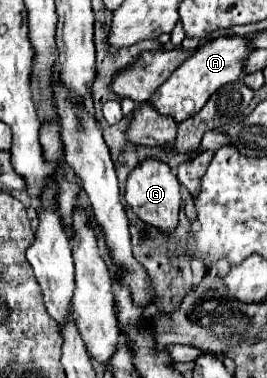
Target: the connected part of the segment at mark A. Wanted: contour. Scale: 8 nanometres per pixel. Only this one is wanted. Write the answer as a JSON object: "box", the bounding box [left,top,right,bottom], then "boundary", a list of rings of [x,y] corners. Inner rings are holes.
{"box":[150,37,250,123],"boundary":[[[218,37],[214,41],[202,43],[192,57],[188,57],[168,79],[162,83],[156,93],[150,97],[150,105],[162,115],[172,117],[176,123],[188,119],[190,115],[198,113],[210,95],[226,83],[234,83],[244,73],[242,61],[250,53],[250,41],[246,37]]]}

